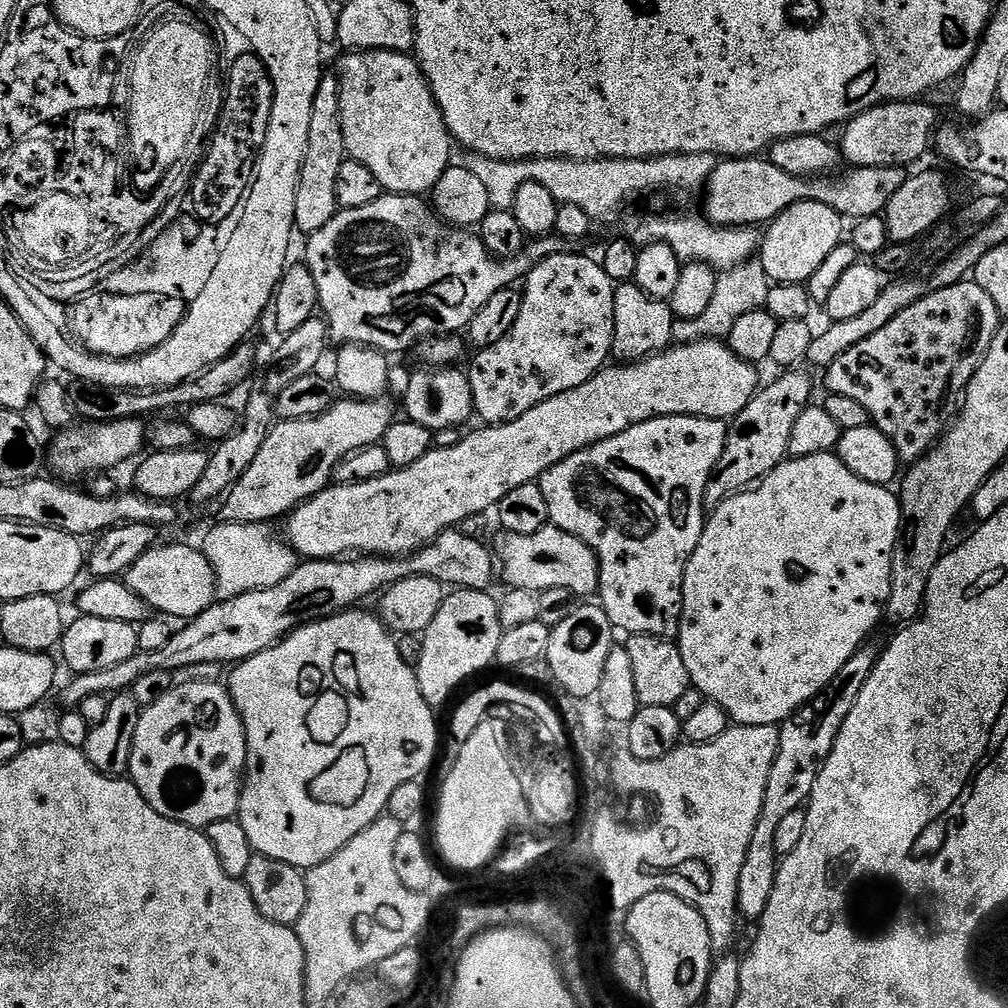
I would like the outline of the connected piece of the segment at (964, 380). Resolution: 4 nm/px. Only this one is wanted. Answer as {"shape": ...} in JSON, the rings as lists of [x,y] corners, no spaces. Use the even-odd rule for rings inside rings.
{"shape":[[[961,282],[949,288],[938,288],[921,295],[914,306],[906,306],[902,314],[890,318],[878,334],[850,346],[842,358],[828,365],[823,373],[824,384],[831,394],[843,394],[866,406],[868,419],[890,442],[905,465],[911,466],[935,448],[946,429],[953,423],[964,403],[964,392],[970,386],[978,366],[994,342],[994,334],[1000,328],[1002,314],[994,306],[994,298],[974,282]]]}

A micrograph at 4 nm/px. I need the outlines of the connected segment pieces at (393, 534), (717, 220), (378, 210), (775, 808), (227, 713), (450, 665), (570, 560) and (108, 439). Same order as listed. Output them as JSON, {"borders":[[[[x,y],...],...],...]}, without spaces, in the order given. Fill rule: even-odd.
{"borders":[[[[723,339],[677,343],[644,360],[620,362],[615,366],[617,368],[601,368],[590,382],[582,382],[582,386],[574,386],[574,390],[546,398],[546,402],[534,406],[534,410],[526,410],[526,414],[514,418],[514,422],[480,426],[477,432],[476,429],[469,431],[468,437],[458,442],[458,446],[433,447],[432,451],[418,458],[414,466],[389,470],[382,478],[358,482],[354,486],[336,484],[325,488],[292,509],[286,520],[287,543],[291,544],[297,557],[304,560],[334,560],[349,554],[406,556],[426,547],[441,532],[460,526],[471,515],[480,515],[487,507],[499,504],[510,490],[537,483],[546,470],[570,458],[570,454],[581,452],[606,438],[614,438],[631,424],[641,424],[656,416],[701,416],[707,420],[728,422],[753,400],[762,384],[756,373],[757,365],[734,354]]],[[[760,156],[724,158],[713,167],[708,183],[703,189],[703,215],[710,223],[718,224],[722,228],[744,230],[752,226],[748,224],[767,226],[775,220],[778,214],[782,214],[790,206],[794,206],[803,200],[809,200],[810,202],[822,202],[826,206],[836,209],[841,216],[858,221],[867,216],[879,216],[883,213],[890,202],[890,198],[894,198],[894,194],[898,194],[898,190],[902,190],[906,172],[902,168],[852,168],[840,181],[832,179],[836,178],[809,178],[807,176],[786,174],[786,170],[774,166],[769,160]]],[[[385,194],[381,196],[378,202],[370,202],[370,206],[358,206],[357,208],[346,208],[337,211],[333,220],[326,222],[326,226],[322,226],[322,230],[311,233],[307,240],[308,249],[305,250],[303,259],[307,263],[310,274],[314,274],[314,283],[318,286],[318,298],[320,299],[319,311],[328,322],[331,339],[333,341],[340,340],[341,345],[368,344],[372,348],[380,349],[385,354],[404,352],[407,348],[409,351],[415,349],[421,340],[427,340],[434,336],[456,334],[467,329],[468,323],[474,318],[474,314],[478,314],[478,310],[482,310],[482,306],[486,306],[486,302],[490,302],[490,298],[494,298],[494,294],[498,294],[498,290],[513,287],[517,282],[523,281],[528,273],[532,271],[534,261],[545,260],[547,256],[561,251],[562,248],[559,239],[540,238],[533,243],[536,245],[532,248],[532,258],[528,257],[528,254],[511,258],[493,258],[475,231],[444,223],[421,197],[398,196],[395,194]]],[[[865,643],[864,647],[858,649],[852,660],[846,662],[846,666],[838,670],[838,674],[834,674],[823,692],[819,692],[810,702],[803,704],[790,719],[779,725],[778,754],[770,770],[766,798],[762,798],[762,814],[758,814],[758,823],[754,825],[754,834],[750,838],[750,846],[746,850],[746,859],[738,878],[737,915],[747,923],[760,920],[770,900],[770,894],[773,893],[781,859],[778,850],[774,850],[778,826],[793,810],[804,808],[812,799],[814,782],[818,782],[820,767],[832,753],[834,742],[842,730],[842,722],[846,722],[850,710],[854,710],[854,702],[858,702],[858,694],[862,694],[862,686],[866,686],[866,678],[870,678],[878,662],[882,648],[879,643],[872,643]]],[[[199,680],[176,684],[170,694],[141,711],[128,772],[136,789],[158,814],[191,828],[207,830],[212,823],[233,819],[239,813],[247,757],[246,730],[227,687],[215,680]]],[[[456,588],[445,595],[434,622],[422,633],[420,661],[415,661],[414,671],[422,698],[433,706],[444,704],[452,691],[463,680],[476,676],[498,654],[498,642],[502,642],[504,627],[500,621],[500,605],[491,591],[479,592],[473,588]]],[[[551,526],[538,530],[534,534],[514,534],[513,532],[501,535],[499,537],[498,543],[500,545],[495,545],[494,552],[498,557],[498,568],[502,573],[502,580],[504,576],[505,585],[508,588],[521,588],[522,590],[530,590],[531,592],[545,592],[546,590],[555,590],[555,589],[565,589],[570,590],[577,598],[588,598],[588,596],[597,591],[600,587],[600,559],[594,554],[594,550],[590,546],[586,546],[586,542],[582,542],[578,538],[574,538],[574,534],[566,534],[561,528],[553,528]]],[[[119,420],[113,424],[89,423],[88,428],[76,428],[69,426],[59,433],[60,436],[50,444],[50,468],[53,468],[61,477],[69,481],[76,480],[79,476],[91,477],[93,474],[104,474],[115,464],[128,460],[140,447],[146,444],[146,424],[139,420]],[[72,479],[72,480],[71,480]]]]}

